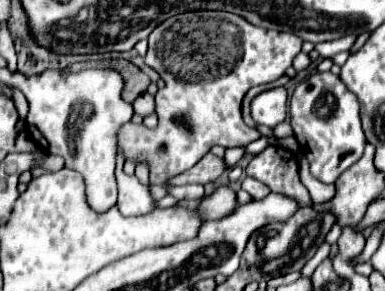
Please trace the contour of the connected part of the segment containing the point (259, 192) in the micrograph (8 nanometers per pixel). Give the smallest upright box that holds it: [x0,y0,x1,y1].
[241,177,271,201]

